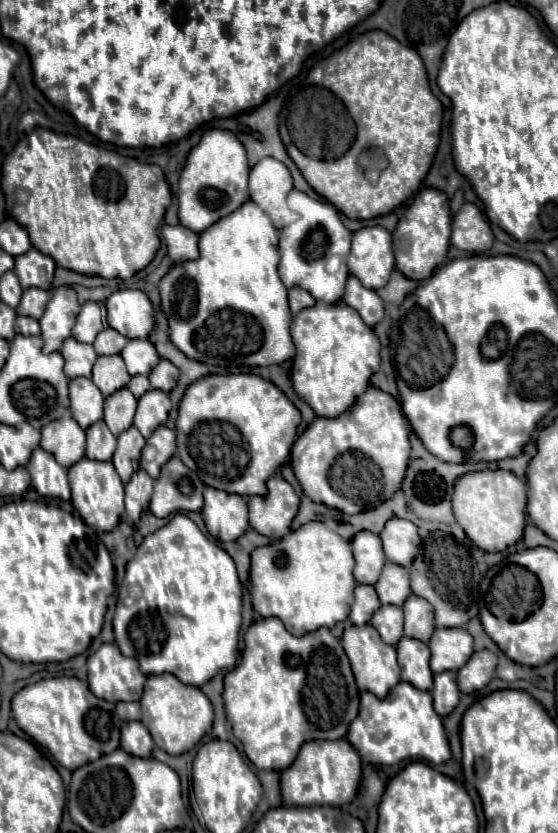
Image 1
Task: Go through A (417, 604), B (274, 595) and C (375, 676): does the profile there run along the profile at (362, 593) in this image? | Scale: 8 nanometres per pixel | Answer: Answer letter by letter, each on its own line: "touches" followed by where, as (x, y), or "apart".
A: apart
B: touches (351, 602)
C: touches (358, 625)

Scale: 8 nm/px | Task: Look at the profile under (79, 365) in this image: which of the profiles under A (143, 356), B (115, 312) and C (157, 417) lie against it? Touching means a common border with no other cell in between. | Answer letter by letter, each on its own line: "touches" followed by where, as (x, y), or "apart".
A: apart
B: apart
C: apart

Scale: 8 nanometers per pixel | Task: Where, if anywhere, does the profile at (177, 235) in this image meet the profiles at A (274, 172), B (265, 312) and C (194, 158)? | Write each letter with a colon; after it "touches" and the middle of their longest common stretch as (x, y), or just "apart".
A: apart
B: touches (191, 259)
C: touches (189, 228)

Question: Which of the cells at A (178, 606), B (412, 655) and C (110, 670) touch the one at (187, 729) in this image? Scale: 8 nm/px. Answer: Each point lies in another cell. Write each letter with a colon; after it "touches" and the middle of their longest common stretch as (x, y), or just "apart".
A: touches (175, 677)
B: apart
C: touches (143, 689)

